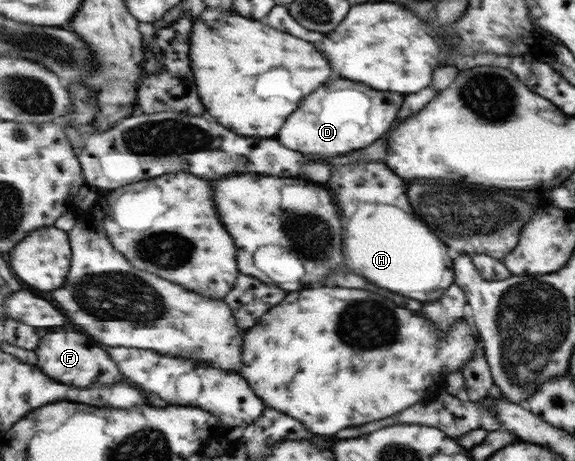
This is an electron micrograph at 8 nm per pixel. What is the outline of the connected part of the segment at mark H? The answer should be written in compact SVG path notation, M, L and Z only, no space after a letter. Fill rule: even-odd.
M361 203L344 227L344 255L348 267L376 283L404 297L427 302L442 297L454 283L454 255L444 241L440 241L430 227L400 207L379 203Z

